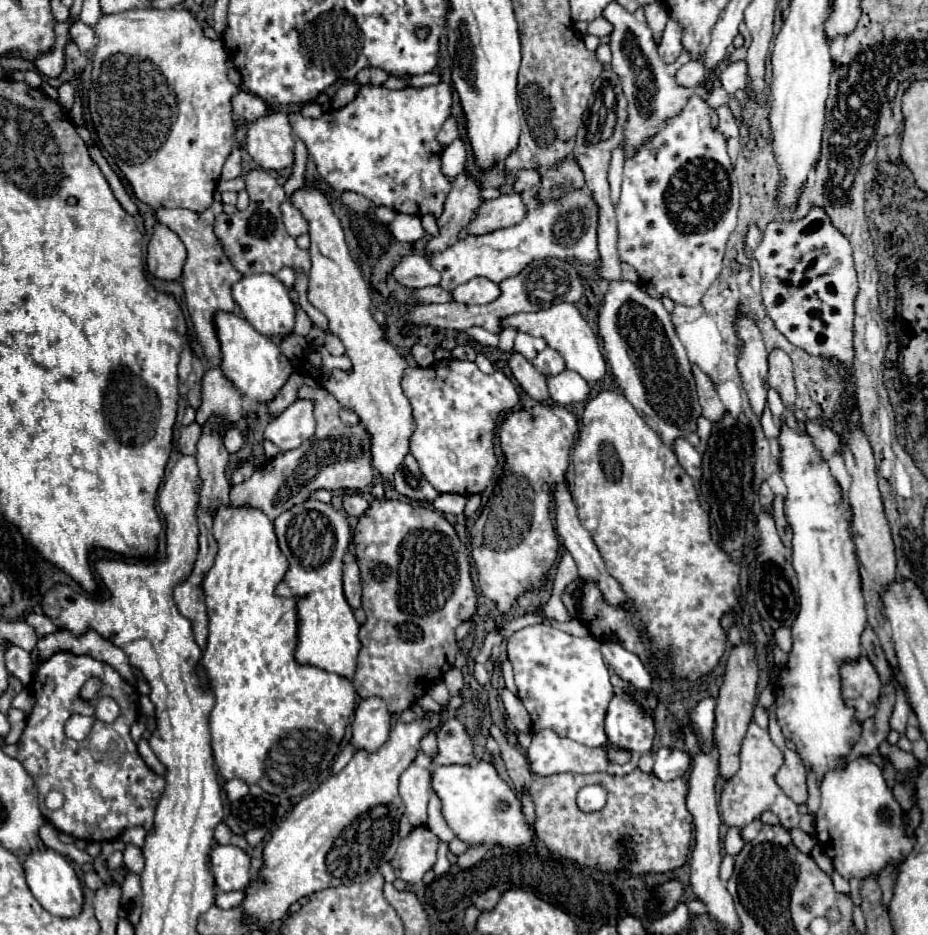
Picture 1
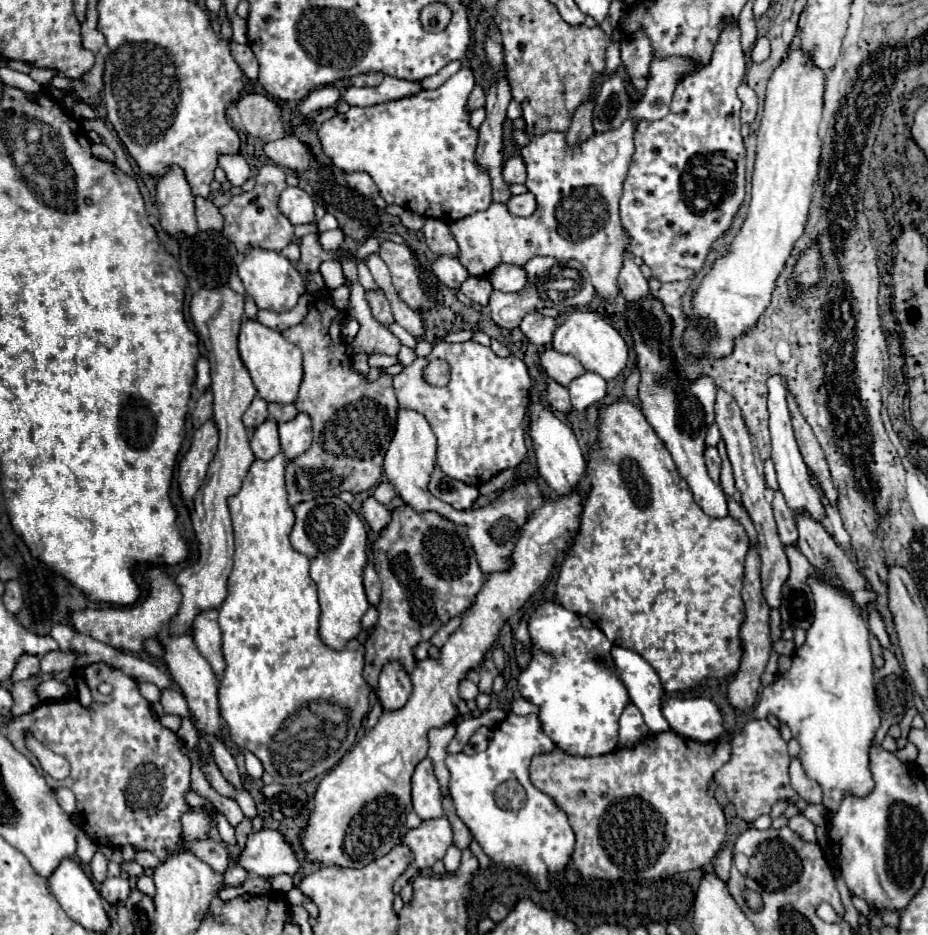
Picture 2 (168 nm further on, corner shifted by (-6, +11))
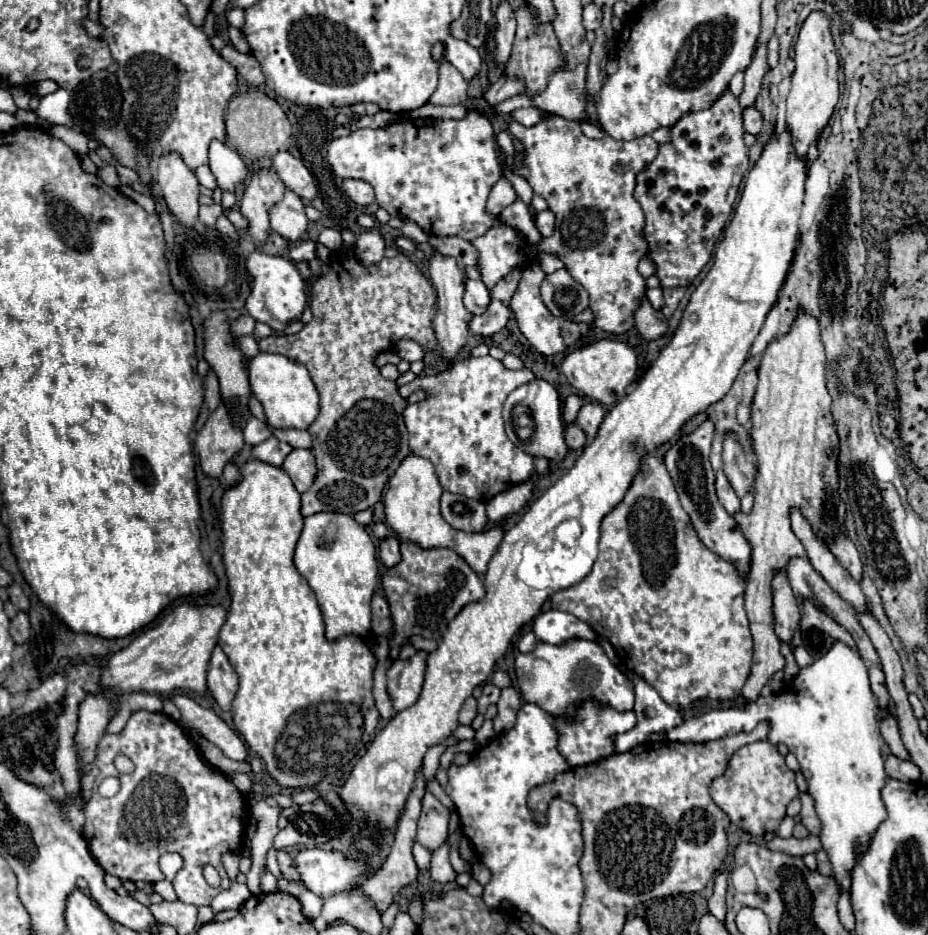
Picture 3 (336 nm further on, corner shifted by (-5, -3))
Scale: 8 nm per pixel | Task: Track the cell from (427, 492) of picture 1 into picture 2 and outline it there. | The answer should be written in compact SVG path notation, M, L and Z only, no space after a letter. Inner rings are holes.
M434 467L432 475L430 475L428 491L434 497L438 497L440 501L452 505L454 509L468 509L474 503L474 499L478 497L478 487L456 481L456 479L444 475L438 467Z

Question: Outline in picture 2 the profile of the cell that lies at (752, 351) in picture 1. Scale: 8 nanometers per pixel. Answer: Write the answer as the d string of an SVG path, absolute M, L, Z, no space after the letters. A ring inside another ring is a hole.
M778 375L768 377L766 387L768 387L768 415L770 415L770 427L768 429L770 429L770 437L772 437L772 461L776 465L780 491L784 493L784 499L786 499L790 509L806 509L814 519L822 521L824 519L824 507L820 503L818 491L808 481L806 465L804 465L802 455L800 455L798 445L796 445L794 429L792 429L792 423L790 423L790 413L788 413L788 407L786 407L786 389L784 389Z

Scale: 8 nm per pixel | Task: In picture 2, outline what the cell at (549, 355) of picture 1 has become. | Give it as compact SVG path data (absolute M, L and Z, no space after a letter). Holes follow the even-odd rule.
M546 349L542 355L540 355L540 363L542 367L546 369L546 373L556 379L560 385L568 385L572 379L576 379L578 375L584 373L584 367L572 357L572 355L566 355L566 353L560 353L556 349Z

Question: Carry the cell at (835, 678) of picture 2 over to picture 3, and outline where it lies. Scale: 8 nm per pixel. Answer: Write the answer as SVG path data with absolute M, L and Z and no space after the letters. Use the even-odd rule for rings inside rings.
M837 641L825 657L801 669L789 687L793 699L769 695L757 697L741 709L715 709L701 717L685 719L679 727L667 731L667 737L669 741L681 743L703 743L741 731L749 733L759 721L767 719L771 723L769 741L773 745L787 745L801 765L809 795L815 799L815 809L823 823L819 837L831 861L833 877L841 891L851 893L851 871L859 855L867 851L879 823L887 819L881 799L887 773L883 769L877 703L869 687L867 665L857 651Z

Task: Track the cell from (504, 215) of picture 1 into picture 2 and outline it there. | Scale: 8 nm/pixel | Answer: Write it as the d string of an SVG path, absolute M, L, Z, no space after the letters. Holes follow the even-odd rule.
M528 191L528 193L522 193L522 195L512 195L506 205L508 205L508 211L510 211L512 215L528 217L528 215L532 215L534 209L536 209L536 199L534 199L532 193Z

